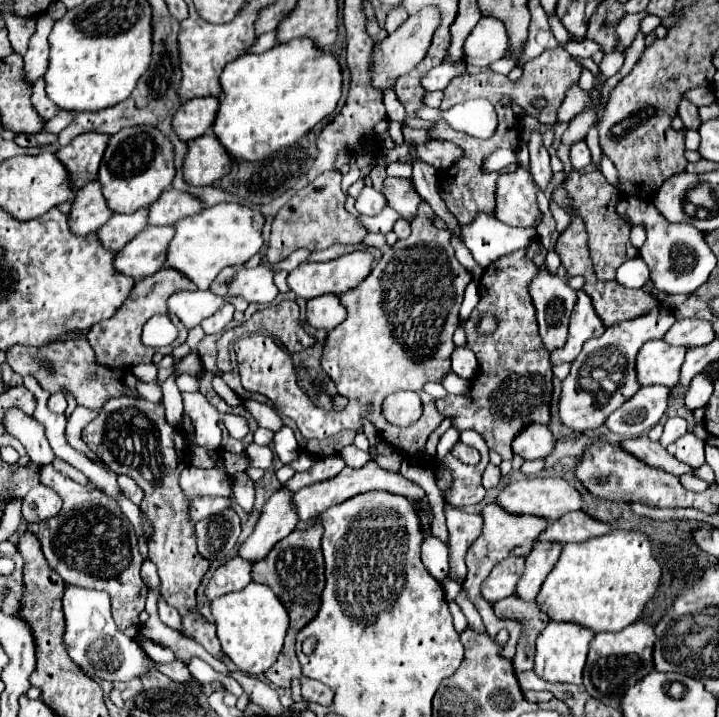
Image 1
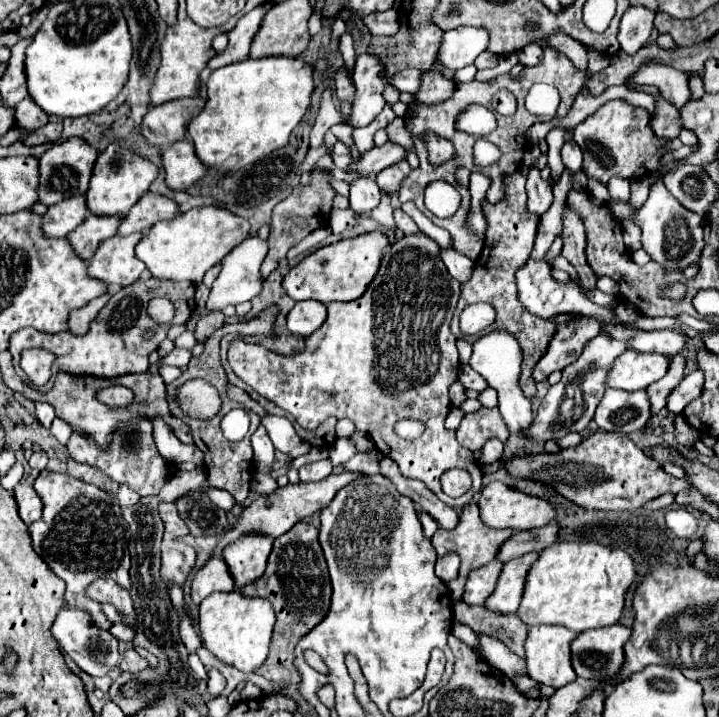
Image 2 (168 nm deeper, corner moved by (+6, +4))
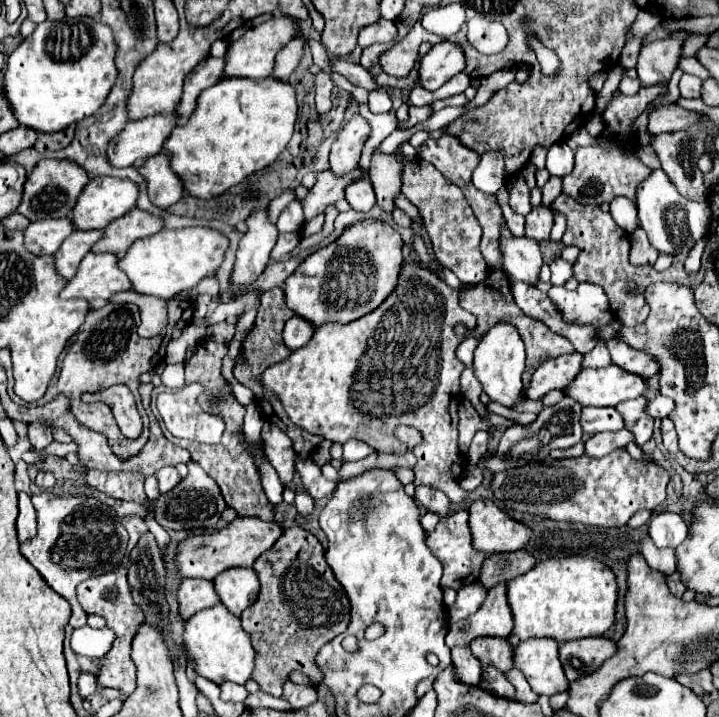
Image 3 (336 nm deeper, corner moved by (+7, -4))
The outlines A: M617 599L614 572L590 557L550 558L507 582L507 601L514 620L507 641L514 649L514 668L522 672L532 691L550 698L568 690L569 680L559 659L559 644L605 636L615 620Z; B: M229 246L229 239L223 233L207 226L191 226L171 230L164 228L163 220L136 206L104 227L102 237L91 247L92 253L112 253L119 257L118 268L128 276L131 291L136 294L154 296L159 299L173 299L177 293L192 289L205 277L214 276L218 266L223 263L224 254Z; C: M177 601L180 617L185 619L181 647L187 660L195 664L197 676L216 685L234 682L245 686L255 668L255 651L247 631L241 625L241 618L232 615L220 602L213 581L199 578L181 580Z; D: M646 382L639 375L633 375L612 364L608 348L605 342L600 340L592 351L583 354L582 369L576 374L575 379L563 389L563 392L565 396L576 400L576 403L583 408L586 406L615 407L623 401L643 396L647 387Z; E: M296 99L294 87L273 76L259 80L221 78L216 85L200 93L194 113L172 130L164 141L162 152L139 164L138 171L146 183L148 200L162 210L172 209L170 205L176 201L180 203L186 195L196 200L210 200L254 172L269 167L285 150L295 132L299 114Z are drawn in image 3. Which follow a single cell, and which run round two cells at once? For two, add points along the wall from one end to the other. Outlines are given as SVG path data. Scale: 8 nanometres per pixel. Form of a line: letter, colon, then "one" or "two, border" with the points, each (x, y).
A: two, border (559, 643), (551, 637), (532, 637), (521, 641), (513, 648)
B: two, border (163, 228), (138, 238), (121, 258)
C: two, border (220, 603), (217, 602), (208, 608), (195, 612), (185, 620)
D: two, border (611, 364), (603, 367), (582, 368)
E: two, border (160, 152), (167, 157), (170, 168), (178, 177), (181, 187), (186, 194)

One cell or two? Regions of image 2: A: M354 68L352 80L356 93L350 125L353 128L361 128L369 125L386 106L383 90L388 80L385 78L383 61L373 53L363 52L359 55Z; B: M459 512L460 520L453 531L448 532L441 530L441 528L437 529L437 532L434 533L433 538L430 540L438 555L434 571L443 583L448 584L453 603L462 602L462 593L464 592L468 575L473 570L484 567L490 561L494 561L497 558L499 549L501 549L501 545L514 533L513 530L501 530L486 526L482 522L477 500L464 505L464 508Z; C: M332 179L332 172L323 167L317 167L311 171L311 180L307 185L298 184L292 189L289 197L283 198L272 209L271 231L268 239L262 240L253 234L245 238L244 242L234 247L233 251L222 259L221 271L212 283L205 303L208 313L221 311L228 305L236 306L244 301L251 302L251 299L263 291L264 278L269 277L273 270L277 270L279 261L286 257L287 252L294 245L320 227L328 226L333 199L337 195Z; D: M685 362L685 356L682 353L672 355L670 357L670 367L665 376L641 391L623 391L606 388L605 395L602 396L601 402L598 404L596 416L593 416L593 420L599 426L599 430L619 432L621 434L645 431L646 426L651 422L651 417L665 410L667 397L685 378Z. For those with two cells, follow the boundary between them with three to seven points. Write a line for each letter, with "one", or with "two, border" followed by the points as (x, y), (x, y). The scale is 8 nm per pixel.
A: one
B: two, border (438, 556), (453, 551), (459, 558), (458, 574), (448, 584)
C: two, border (266, 239), (267, 249), (259, 268), (264, 277)
D: two, border (644, 389), (648, 395), (652, 415)

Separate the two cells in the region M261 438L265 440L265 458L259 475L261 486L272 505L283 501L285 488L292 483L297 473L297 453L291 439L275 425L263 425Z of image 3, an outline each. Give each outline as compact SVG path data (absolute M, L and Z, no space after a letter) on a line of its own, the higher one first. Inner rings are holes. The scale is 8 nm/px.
M263 425L261 438L265 440L265 458L278 473L285 488L292 483L297 473L297 453L291 439L275 425Z
M264 460L264 463L261 463L259 475L261 478L261 486L268 501L270 501L272 505L282 503L285 487L282 486L278 473L276 473L276 470L269 461Z

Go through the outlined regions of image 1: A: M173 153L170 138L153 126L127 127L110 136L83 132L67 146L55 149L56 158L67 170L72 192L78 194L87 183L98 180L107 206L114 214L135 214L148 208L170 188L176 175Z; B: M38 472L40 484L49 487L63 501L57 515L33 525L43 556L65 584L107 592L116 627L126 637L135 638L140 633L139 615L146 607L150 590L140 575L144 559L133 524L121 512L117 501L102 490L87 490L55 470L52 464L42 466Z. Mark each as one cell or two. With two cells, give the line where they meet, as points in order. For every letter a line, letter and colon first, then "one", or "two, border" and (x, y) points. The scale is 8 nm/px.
A: two, border (109, 136), (98, 166), (98, 179)
B: one

